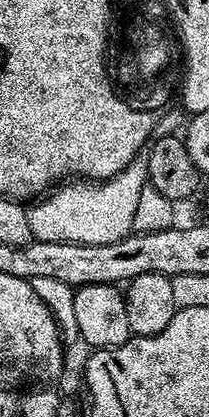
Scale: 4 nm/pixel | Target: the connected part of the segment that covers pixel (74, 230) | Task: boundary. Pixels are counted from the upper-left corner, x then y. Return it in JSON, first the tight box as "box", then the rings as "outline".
{"box":[27,154,148,242],"outline":[[[136,154],[114,176],[101,182],[66,182],[55,187],[27,207],[28,226],[32,226],[34,239],[44,242],[116,242],[134,232],[132,217],[136,214],[140,192],[147,184],[148,162],[145,155]]]}

